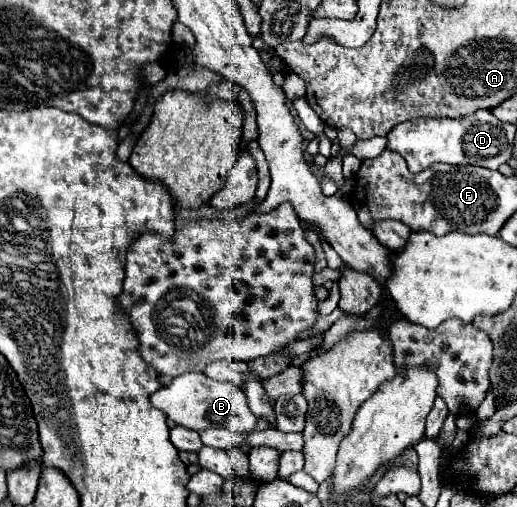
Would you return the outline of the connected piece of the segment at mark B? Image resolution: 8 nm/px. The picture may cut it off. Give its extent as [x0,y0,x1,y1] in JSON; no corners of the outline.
[150,372,256,432]

